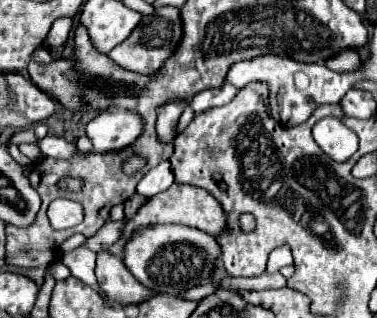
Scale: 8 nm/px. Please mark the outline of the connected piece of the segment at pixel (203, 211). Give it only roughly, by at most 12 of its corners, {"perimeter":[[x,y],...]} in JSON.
{"perimeter":[[192,184],[152,196],[124,228],[112,254],[138,226],[184,224],[216,236],[224,212]]}

